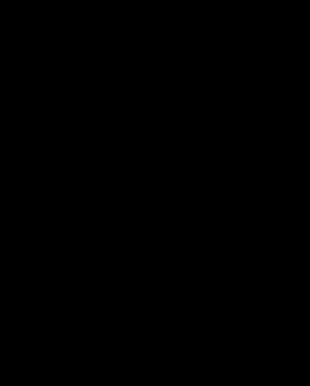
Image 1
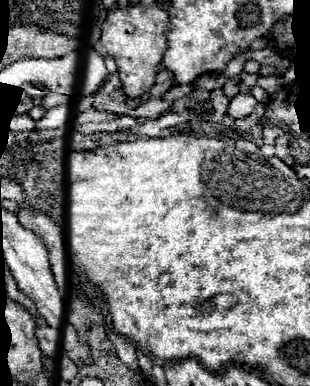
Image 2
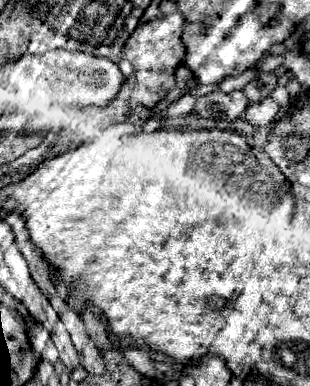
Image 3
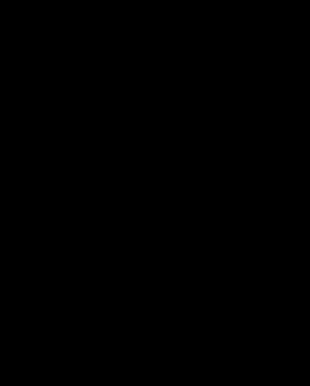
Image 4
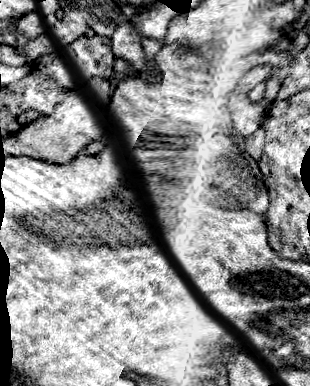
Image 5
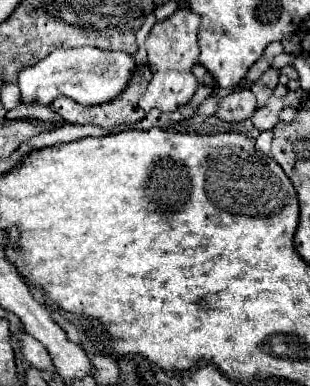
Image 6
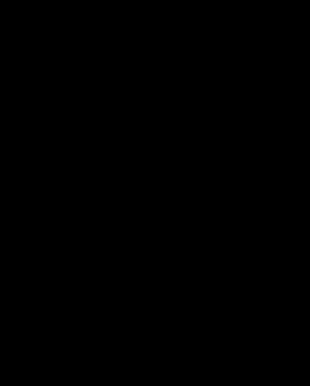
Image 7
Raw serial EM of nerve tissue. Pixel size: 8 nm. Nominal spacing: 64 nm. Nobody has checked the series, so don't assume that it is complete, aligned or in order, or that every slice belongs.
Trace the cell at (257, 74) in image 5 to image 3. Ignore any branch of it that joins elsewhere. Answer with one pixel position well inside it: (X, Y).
(218, 106)

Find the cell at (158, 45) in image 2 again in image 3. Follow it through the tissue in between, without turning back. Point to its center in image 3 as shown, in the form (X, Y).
(153, 47)

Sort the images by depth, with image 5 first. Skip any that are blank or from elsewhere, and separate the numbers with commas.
5, 6, 3, 2

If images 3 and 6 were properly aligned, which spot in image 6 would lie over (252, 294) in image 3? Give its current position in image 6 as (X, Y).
(246, 292)

